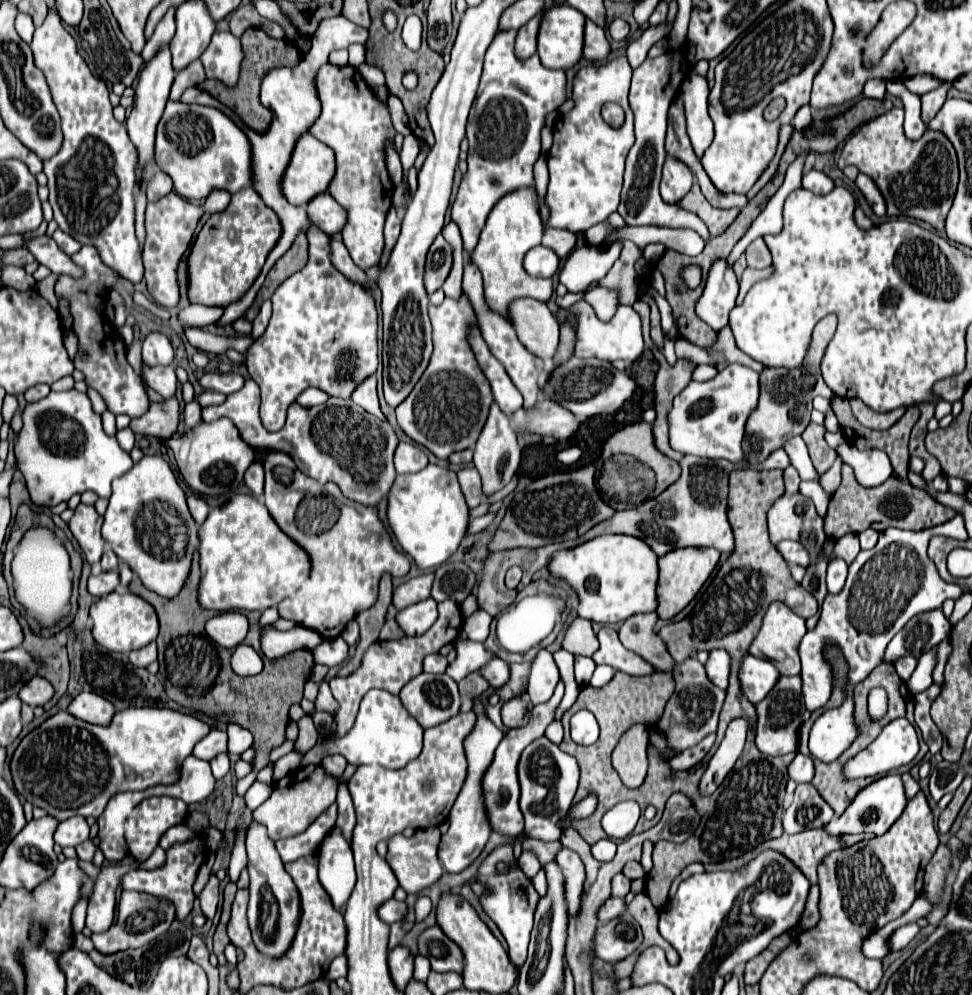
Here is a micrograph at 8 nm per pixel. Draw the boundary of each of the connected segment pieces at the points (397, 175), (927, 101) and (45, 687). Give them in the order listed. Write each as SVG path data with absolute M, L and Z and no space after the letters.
M392 144L386 150L386 162L388 162L392 182L400 184L400 180L402 180L402 164L400 164L400 156L398 156L398 152L396 152L396 148Z
M944 82L940 88L936 88L936 90L932 90L932 92L928 92L928 94L922 96L922 118L924 118L924 122L928 122L930 118L934 118L936 112L942 108L942 104L946 102L946 94L948 94L950 88L952 88L952 84Z
M34 676L34 680L28 680L22 686L22 692L18 692L20 700L26 702L28 706L44 706L52 698L52 694L54 694L52 684L40 676Z

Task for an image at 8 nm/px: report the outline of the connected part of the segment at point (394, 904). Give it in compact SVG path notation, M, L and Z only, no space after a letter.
M386 900L386 904L380 904L378 908L378 916L382 922L392 924L392 922L402 922L406 916L406 904L398 902L398 900Z

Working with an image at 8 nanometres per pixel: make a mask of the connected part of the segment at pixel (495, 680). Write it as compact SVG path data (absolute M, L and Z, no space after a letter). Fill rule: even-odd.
M494 658L494 660L490 660L488 664L484 664L484 666L478 670L478 674L488 680L490 688L500 688L500 686L508 680L508 664L502 662L500 658Z

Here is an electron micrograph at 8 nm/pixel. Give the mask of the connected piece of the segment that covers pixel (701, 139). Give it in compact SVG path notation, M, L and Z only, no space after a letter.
M692 70L688 74L688 78L682 82L680 98L684 100L684 106L686 106L688 136L690 136L692 148L698 156L702 156L714 138L714 124L712 124L712 118L708 116L708 84L706 84L706 80Z

